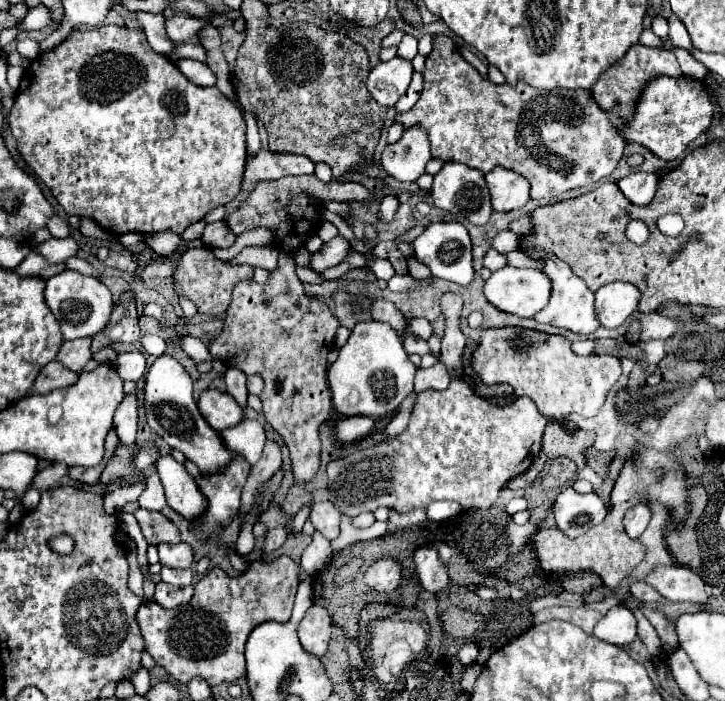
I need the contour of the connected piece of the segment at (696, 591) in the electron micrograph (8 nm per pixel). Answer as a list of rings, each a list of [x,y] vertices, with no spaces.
[[[679,564],[659,566],[645,578],[645,582],[651,584],[661,596],[665,596],[671,602],[705,604],[709,600],[703,590],[705,582],[687,566],[679,566]]]

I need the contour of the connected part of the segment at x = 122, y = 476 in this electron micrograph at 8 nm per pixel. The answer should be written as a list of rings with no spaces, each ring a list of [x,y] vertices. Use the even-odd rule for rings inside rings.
[[[119,442],[111,456],[111,462],[107,462],[107,466],[99,478],[99,484],[113,484],[113,482],[121,480],[123,486],[133,486],[133,484],[143,482],[145,480],[143,472],[133,466],[137,452],[139,452],[137,444],[125,446],[123,442]]]

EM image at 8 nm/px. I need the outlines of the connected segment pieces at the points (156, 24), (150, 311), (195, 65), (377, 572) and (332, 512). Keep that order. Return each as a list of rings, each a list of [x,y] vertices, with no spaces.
[[[137,12],[137,20],[141,22],[141,28],[143,32],[147,34],[147,40],[151,44],[151,48],[155,52],[161,52],[161,54],[169,54],[175,44],[167,38],[165,34],[165,28],[163,28],[163,14],[147,14],[147,12]]]
[[[155,303],[148,304],[144,308],[143,314],[156,318],[157,320],[159,320],[165,326],[168,326],[168,327],[173,326],[173,323],[169,322],[165,318],[162,308]]]
[[[179,60],[177,62],[179,70],[197,86],[215,86],[217,78],[215,74],[203,64],[203,62],[195,62],[195,60]]]
[[[381,558],[381,560],[377,560],[375,564],[371,564],[363,572],[363,580],[373,590],[391,592],[391,590],[395,590],[395,588],[401,586],[401,578],[403,578],[401,572],[403,572],[401,562],[389,560],[389,558]]]
[[[313,502],[311,504],[311,516],[309,520],[313,526],[327,538],[335,540],[339,536],[339,522],[341,522],[341,512],[329,502]]]

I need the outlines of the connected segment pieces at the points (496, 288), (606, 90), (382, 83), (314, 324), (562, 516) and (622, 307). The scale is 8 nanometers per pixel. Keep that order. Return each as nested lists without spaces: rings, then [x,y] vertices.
[[[505,266],[501,270],[491,272],[491,278],[483,286],[483,294],[485,294],[487,302],[491,302],[499,310],[503,310],[507,314],[517,314],[517,316],[531,318],[541,308],[547,306],[549,296],[551,296],[551,280],[541,270]]]
[[[635,44],[635,46],[631,46],[631,50],[627,50],[627,54],[625,54],[619,62],[615,62],[615,66],[611,66],[611,70],[607,70],[607,74],[599,76],[597,84],[593,86],[593,100],[595,100],[605,112],[611,112],[611,114],[615,114],[615,116],[627,118],[627,116],[635,110],[635,102],[639,100],[639,94],[641,94],[645,82],[649,82],[651,78],[655,78],[655,76],[659,76],[659,74],[681,76],[683,72],[679,70],[677,58],[675,58],[671,52]]]
[[[395,56],[393,60],[381,62],[371,70],[367,78],[367,88],[379,104],[395,106],[395,102],[407,92],[411,84],[411,74],[411,62]]]
[[[279,252],[277,270],[269,274],[265,284],[257,284],[255,280],[239,282],[233,290],[233,300],[227,308],[227,316],[223,320],[223,330],[209,344],[209,354],[213,360],[225,362],[229,368],[239,368],[245,374],[259,374],[263,378],[263,416],[271,424],[271,428],[283,436],[293,464],[293,476],[297,482],[311,480],[319,470],[319,426],[329,418],[333,402],[327,386],[327,352],[335,346],[333,338],[339,328],[339,318],[331,312],[331,308],[317,300],[309,298],[303,290],[295,274],[293,254]]]
[[[573,488],[563,490],[553,504],[555,524],[567,538],[585,534],[589,528],[603,522],[605,514],[607,506],[597,494],[579,494]]]
[[[611,282],[595,292],[595,310],[603,328],[617,328],[637,310],[639,290],[629,282]]]

